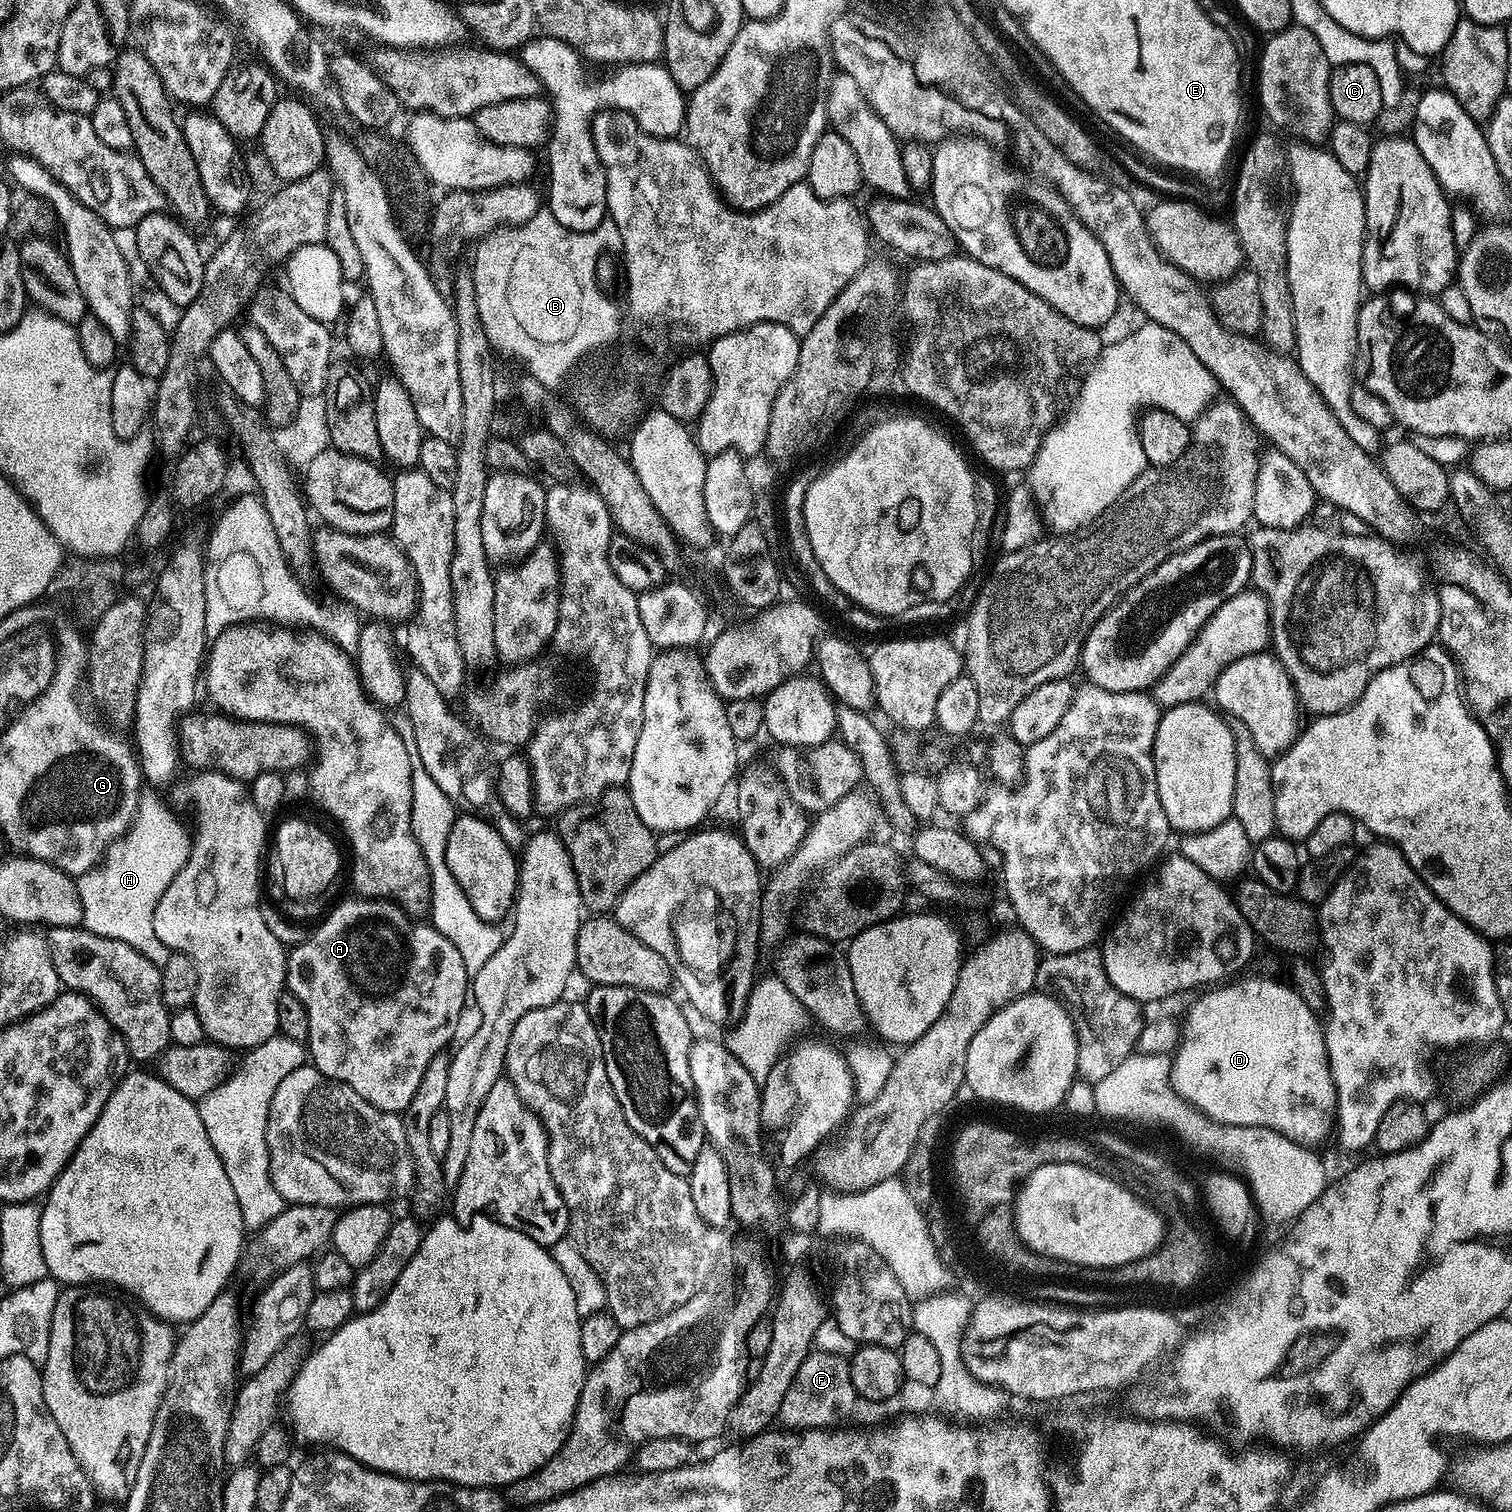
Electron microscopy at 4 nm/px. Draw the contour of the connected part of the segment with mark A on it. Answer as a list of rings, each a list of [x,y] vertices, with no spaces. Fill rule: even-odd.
[[[355,899],[342,901],[313,932],[311,929],[305,935],[303,942],[295,945],[287,953],[286,988],[289,993],[292,991],[296,995],[297,1002],[304,1007],[304,1016],[308,1019],[306,1052],[315,1068],[324,1076],[329,1076],[331,1080],[350,1086],[358,1094],[362,1094],[362,1098],[366,1098],[366,1102],[370,1102],[375,1108],[380,1108],[384,1112],[402,1114],[406,1106],[410,1106],[426,1074],[426,1066],[430,1066],[430,1058],[434,1058],[449,1047],[447,1044],[451,1042],[452,1035],[460,1024],[460,1015],[464,1012],[464,999],[467,1001],[470,996],[470,973],[466,962],[462,962],[462,954],[458,954],[454,942],[450,942],[450,938],[443,936],[439,930],[432,927],[431,923],[417,922],[400,905],[393,904],[391,900]]]

